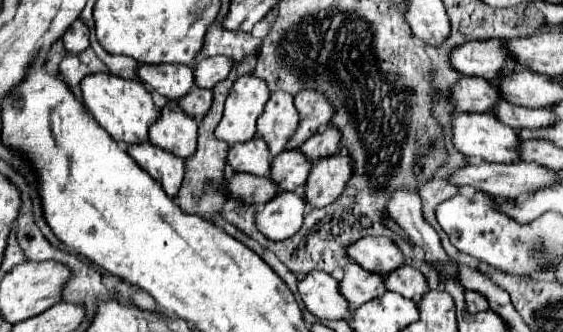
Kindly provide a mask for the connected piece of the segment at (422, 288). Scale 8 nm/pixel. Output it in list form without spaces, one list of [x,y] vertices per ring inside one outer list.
[[[403,265],[403,267],[397,267],[395,271],[391,271],[389,275],[385,275],[385,287],[387,287],[387,291],[395,291],[395,293],[403,295],[405,299],[417,301],[417,299],[421,299],[421,295],[425,295],[427,281],[417,269]]]

